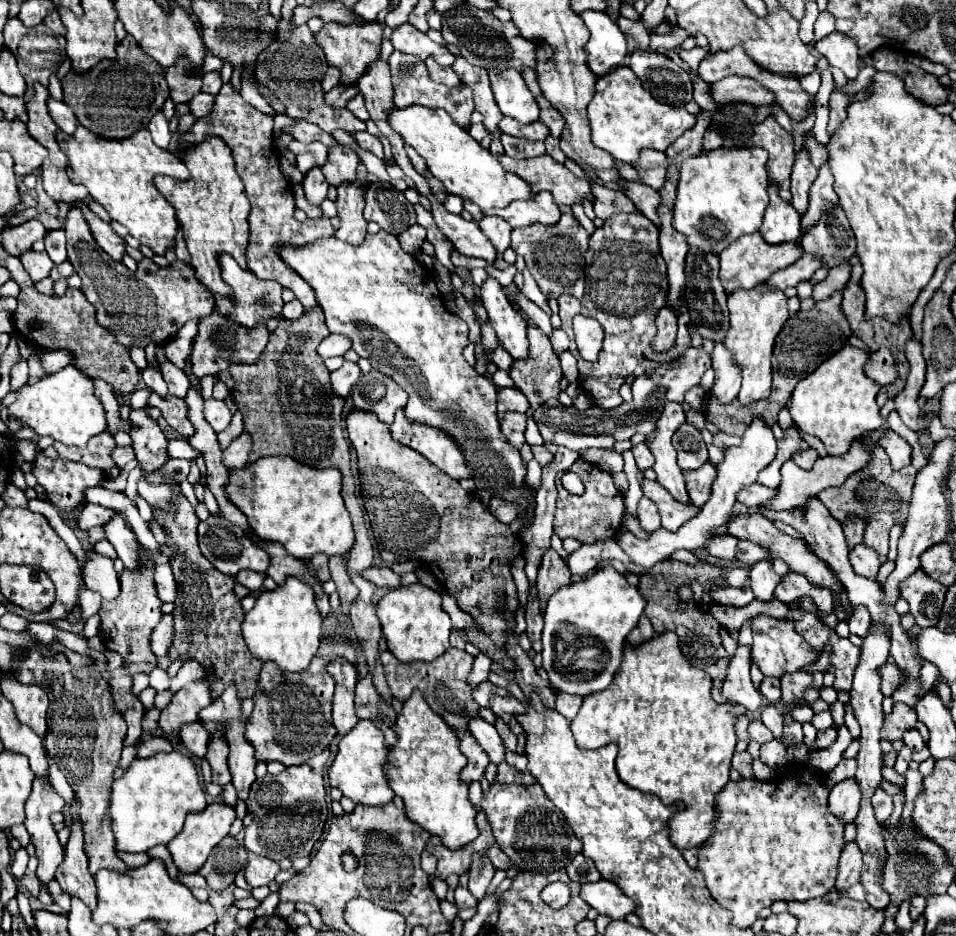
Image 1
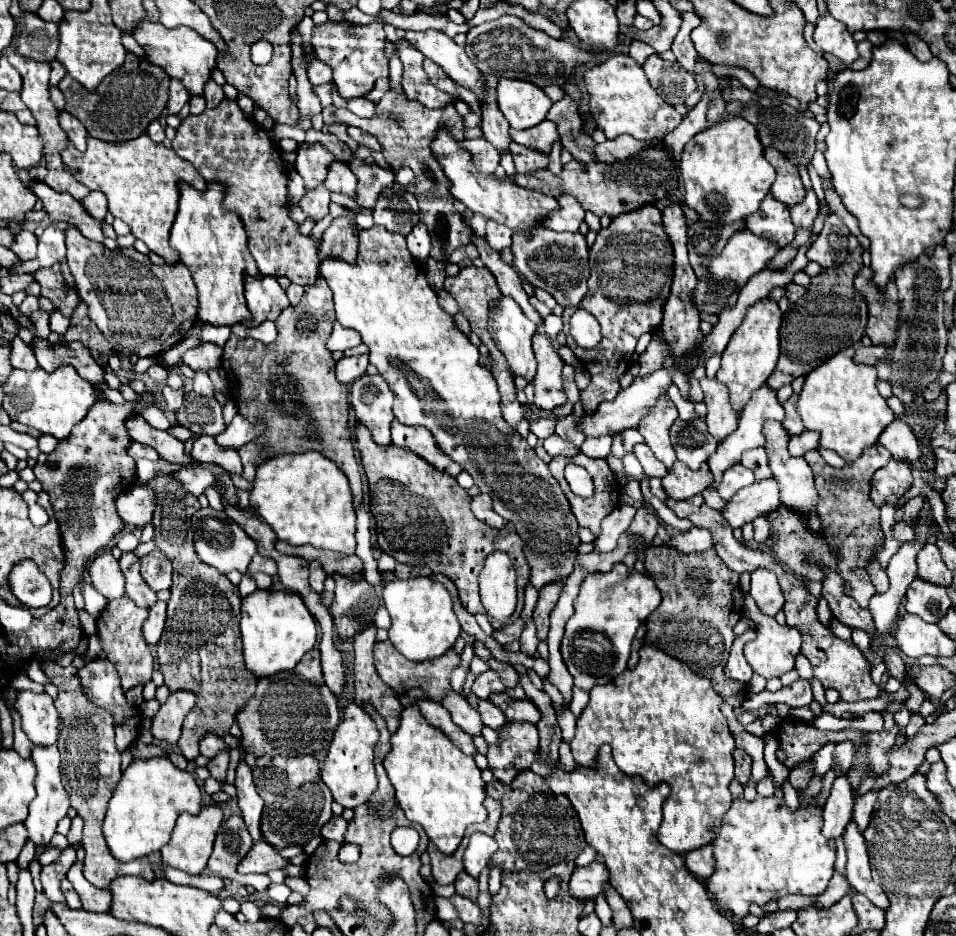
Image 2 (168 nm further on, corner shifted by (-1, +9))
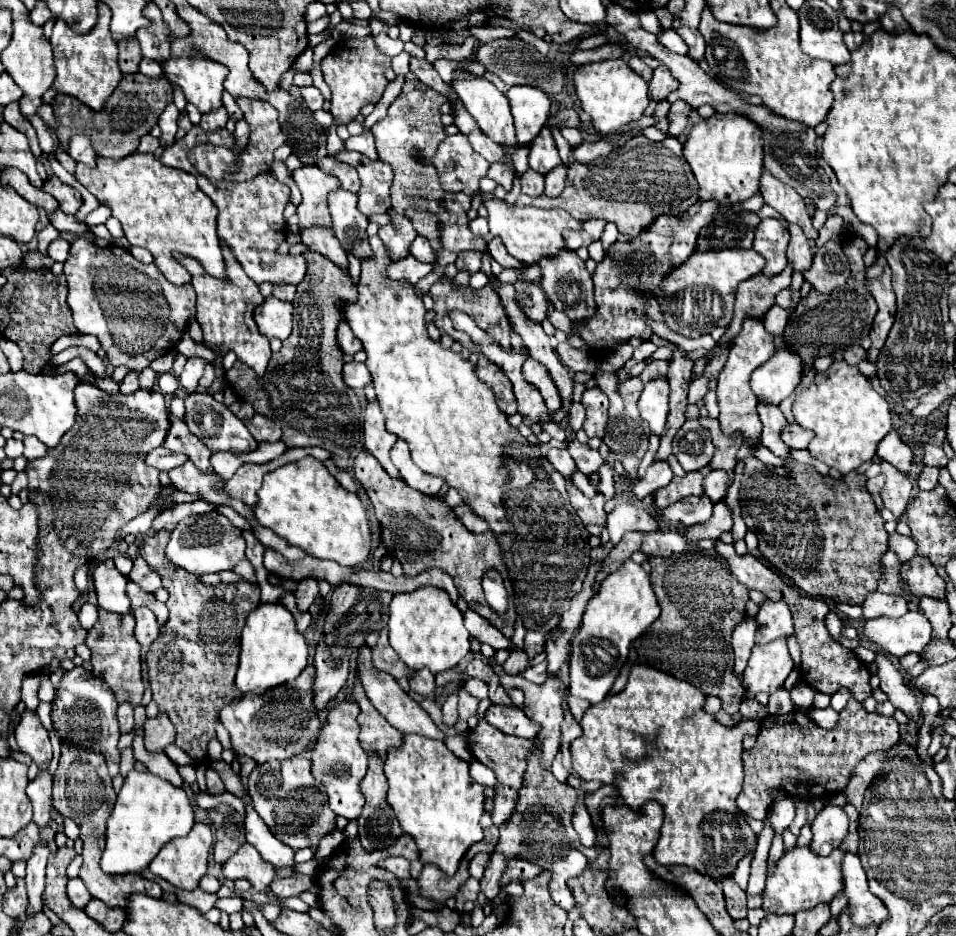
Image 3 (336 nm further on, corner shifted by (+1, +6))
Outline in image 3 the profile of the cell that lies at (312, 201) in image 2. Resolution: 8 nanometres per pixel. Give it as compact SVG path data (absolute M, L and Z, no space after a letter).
M314 226L310 230L300 230L300 238L308 246L308 250L320 252L320 254L328 256L334 264L338 264L342 268L348 268L346 252L342 252L342 246L340 246L338 238L334 238L332 228L322 230L322 226Z

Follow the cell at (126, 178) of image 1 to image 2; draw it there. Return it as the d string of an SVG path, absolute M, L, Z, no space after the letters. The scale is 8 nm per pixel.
M148 135L132 139L132 143L98 143L98 139L88 137L88 149L82 153L72 143L60 153L62 163L68 173L88 189L98 189L108 197L108 211L122 219L132 235L146 243L146 247L160 255L168 265L180 263L178 251L168 245L170 229L178 211L180 183L188 183L198 191L206 191L206 181L198 171L184 163L172 149L162 143L152 143Z

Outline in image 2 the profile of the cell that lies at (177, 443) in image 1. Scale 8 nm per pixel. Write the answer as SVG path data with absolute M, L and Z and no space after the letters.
M236 415L228 428L215 437L215 441L223 447L238 450L243 445L250 443L256 439L256 435L260 437L266 431L266 427L262 423L248 423L244 417Z

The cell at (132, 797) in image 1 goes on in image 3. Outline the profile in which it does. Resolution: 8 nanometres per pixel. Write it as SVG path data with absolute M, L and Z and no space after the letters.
M132 770L118 792L112 814L106 822L106 848L102 870L106 874L130 874L146 868L160 848L172 838L186 836L194 826L194 808L184 788L148 772Z

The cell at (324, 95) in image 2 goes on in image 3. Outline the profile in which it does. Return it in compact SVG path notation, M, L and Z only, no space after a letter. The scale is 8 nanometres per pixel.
M316 86L302 88L302 98L306 100L310 110L320 110L324 106L324 96L322 96L322 92Z

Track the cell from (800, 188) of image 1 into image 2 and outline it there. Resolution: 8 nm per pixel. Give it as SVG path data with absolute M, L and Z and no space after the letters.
M806 191L806 197L804 197L804 203L798 203L796 207L790 209L790 215L792 215L792 223L794 227L804 227L804 229L810 229L814 219L818 217L818 199L816 199L816 193L814 191Z

